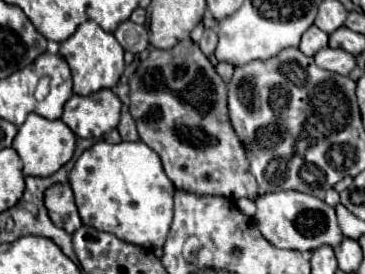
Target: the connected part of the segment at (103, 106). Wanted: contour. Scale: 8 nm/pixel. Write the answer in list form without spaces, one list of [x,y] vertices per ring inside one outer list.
[[[102,89],[92,95],[72,95],[64,105],[62,121],[78,135],[78,137],[104,137],[108,135],[120,121],[120,99],[112,89]]]

